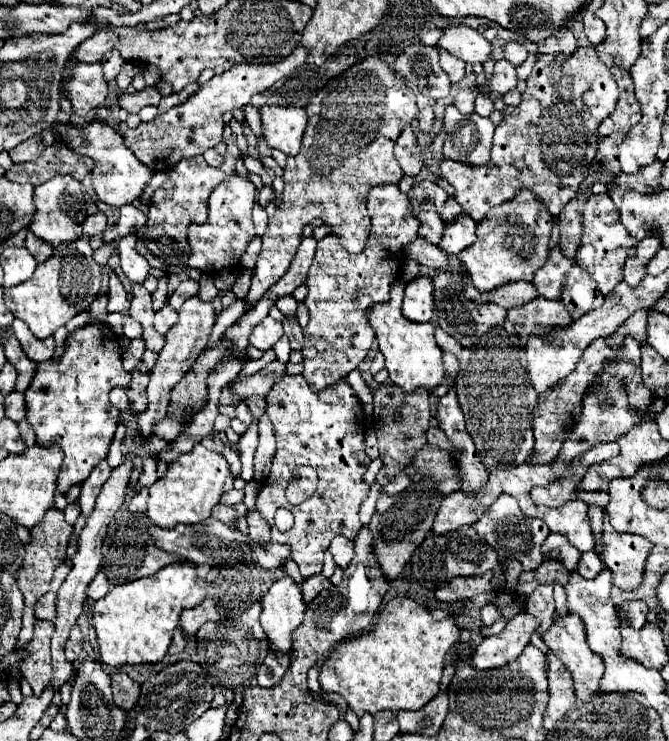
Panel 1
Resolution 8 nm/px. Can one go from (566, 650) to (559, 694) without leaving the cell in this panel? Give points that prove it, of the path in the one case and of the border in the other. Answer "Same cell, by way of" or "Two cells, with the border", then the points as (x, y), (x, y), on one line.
Two cells, with the border (549, 652), (554, 652), (554, 655), (572, 676), (574, 693), (578, 701)

